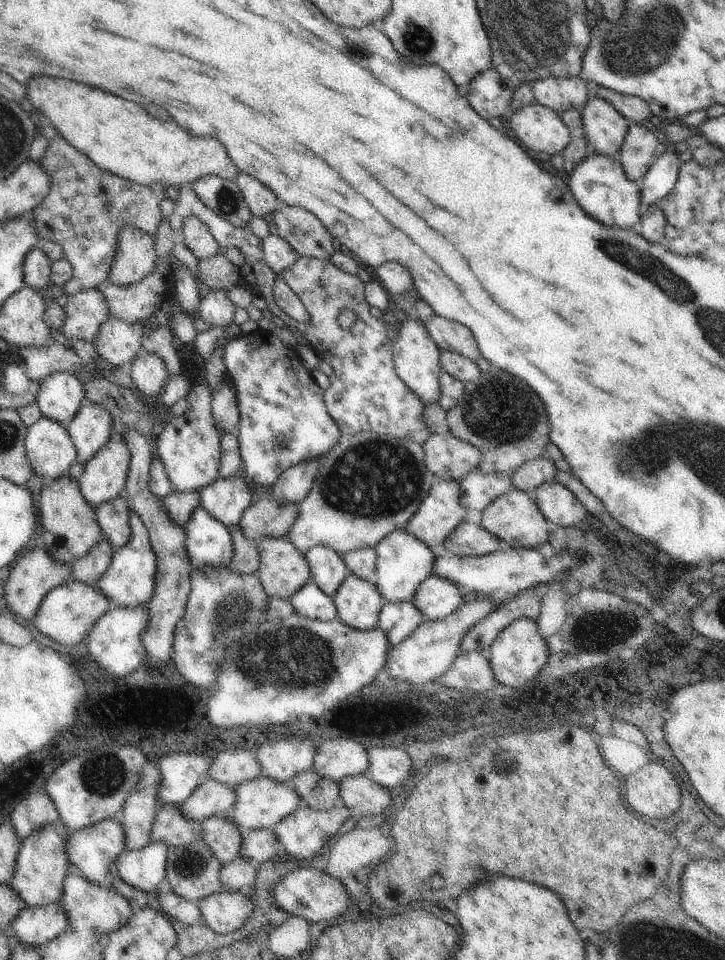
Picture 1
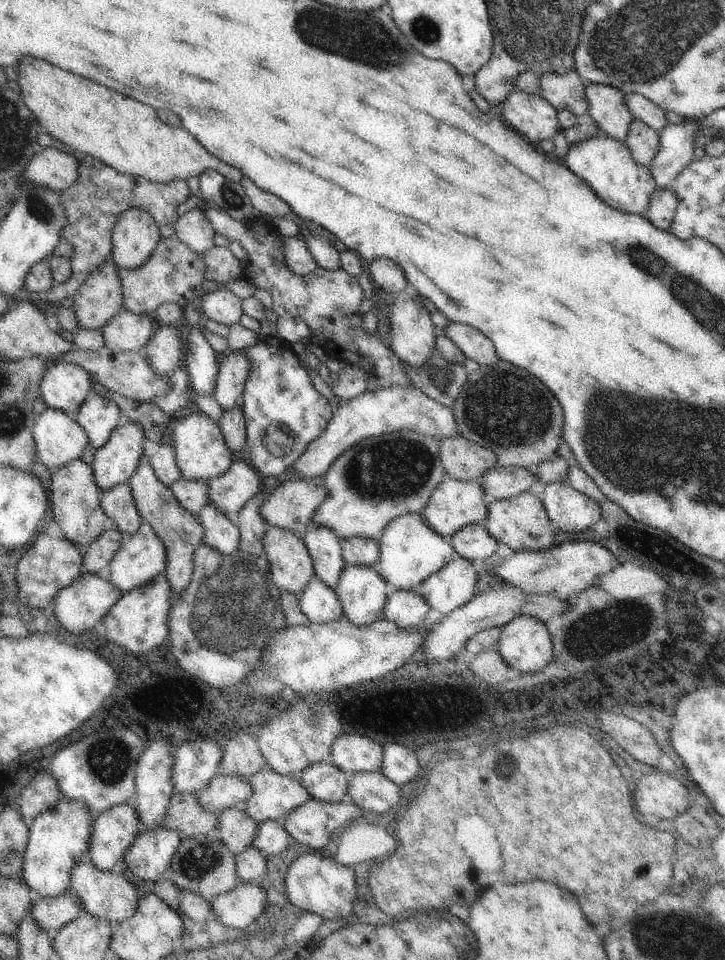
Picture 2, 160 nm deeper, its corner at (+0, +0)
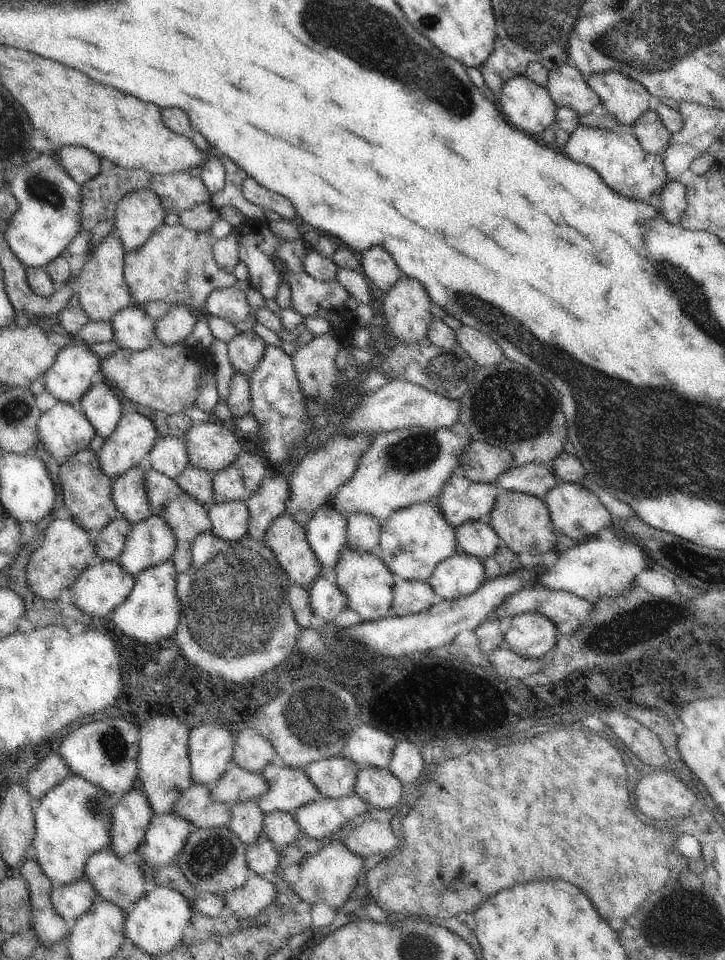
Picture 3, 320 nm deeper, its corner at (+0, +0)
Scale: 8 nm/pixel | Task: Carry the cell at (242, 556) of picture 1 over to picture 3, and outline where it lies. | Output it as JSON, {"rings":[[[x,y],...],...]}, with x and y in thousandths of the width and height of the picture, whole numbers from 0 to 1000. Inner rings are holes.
{"rings":[[[367,496],[356,510],[341,521],[345,532],[341,560],[364,565],[375,543],[393,534],[400,520],[401,510],[394,496]]]}

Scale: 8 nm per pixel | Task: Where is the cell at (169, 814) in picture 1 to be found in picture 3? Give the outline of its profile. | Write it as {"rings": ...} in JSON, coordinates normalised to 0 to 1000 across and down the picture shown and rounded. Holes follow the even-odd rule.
{"rings":[[[266,816],[266,818],[243,834],[239,846],[243,850],[255,852],[266,858],[268,865],[294,864],[314,858],[319,855],[319,840],[298,835],[291,830],[294,819]]]}

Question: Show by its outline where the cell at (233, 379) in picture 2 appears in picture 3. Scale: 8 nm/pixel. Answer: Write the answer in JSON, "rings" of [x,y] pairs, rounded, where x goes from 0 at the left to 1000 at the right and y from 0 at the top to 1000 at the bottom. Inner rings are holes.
{"rings":[[[350,343],[331,346],[314,357],[314,367],[324,386],[343,392],[350,388],[367,367],[367,356]]]}

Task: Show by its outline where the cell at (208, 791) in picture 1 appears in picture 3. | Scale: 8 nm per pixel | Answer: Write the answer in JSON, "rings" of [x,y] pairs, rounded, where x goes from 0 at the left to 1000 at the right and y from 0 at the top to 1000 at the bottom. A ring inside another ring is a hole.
{"rings":[[[324,797],[294,818],[291,830],[298,835],[321,840],[345,832],[354,832],[367,827],[370,822],[370,814],[360,805],[346,805],[338,800]]]}

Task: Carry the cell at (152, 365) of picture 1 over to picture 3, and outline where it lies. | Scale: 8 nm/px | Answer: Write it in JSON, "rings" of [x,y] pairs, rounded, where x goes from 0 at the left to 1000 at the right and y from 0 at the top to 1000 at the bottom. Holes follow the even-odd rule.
{"rings":[[[237,318],[226,331],[214,338],[214,350],[226,358],[236,359],[257,354],[273,333],[254,318]]]}

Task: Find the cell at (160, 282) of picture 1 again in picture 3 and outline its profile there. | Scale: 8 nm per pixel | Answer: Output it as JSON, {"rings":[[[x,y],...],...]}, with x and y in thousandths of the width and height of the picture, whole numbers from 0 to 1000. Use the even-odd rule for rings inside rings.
{"rings":[[[223,232],[210,244],[204,247],[204,250],[186,261],[179,261],[172,264],[172,270],[171,270],[171,277],[170,277],[170,286],[174,291],[174,294],[177,295],[177,298],[179,299],[179,304],[182,307],[182,310],[185,313],[185,317],[188,319],[199,319],[201,316],[210,315],[210,314],[226,314],[229,317],[237,318],[254,318],[261,321],[276,323],[281,321],[283,315],[287,313],[287,309],[301,301],[310,301],[314,299],[323,299],[326,296],[326,289],[323,289],[321,284],[313,284],[309,283],[303,278],[302,275],[298,273],[298,270],[294,266],[294,253],[297,252],[295,246],[292,246],[290,240],[287,241],[272,241],[265,240],[261,238],[257,238],[251,232],[240,233],[239,235],[234,235],[234,233]]]}

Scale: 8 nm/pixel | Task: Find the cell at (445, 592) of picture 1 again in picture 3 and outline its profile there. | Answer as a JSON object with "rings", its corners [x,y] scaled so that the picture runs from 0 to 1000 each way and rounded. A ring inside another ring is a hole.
{"rings":[[[632,573],[608,583],[589,605],[611,625],[646,621],[670,605],[666,584]]]}

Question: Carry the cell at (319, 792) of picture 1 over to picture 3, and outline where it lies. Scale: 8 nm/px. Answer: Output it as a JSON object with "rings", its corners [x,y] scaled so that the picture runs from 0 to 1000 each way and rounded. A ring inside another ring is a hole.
{"rings":[[[463,788],[433,793],[430,796],[426,796],[419,803],[428,809],[428,813],[439,820],[443,829],[468,832],[469,830],[487,826],[495,799],[481,790]]]}

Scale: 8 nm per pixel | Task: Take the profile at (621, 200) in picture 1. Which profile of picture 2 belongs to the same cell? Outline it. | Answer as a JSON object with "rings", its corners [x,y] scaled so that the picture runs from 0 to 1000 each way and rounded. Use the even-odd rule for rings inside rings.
{"rings":[[[836,140],[817,143],[803,150],[789,151],[779,165],[783,175],[806,185],[822,202],[847,217],[865,222],[891,224],[898,211],[899,201],[905,198],[905,189],[899,183],[895,172],[881,172],[872,163],[869,153]]]}

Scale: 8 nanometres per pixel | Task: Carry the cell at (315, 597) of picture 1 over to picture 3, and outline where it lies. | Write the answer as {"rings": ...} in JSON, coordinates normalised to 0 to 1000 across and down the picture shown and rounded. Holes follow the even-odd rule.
{"rings":[[[439,600],[425,613],[428,629],[436,643],[444,643],[451,648],[479,643],[479,621],[465,609],[454,606],[447,600]]]}

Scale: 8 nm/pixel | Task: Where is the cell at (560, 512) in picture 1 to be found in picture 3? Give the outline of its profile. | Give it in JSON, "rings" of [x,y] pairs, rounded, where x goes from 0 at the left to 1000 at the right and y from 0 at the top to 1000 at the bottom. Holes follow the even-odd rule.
{"rings":[[[778,503],[767,505],[750,519],[764,549],[783,560],[800,563],[806,558],[822,559],[825,556],[839,557],[844,549],[846,538],[836,531],[825,517],[801,503]]]}

